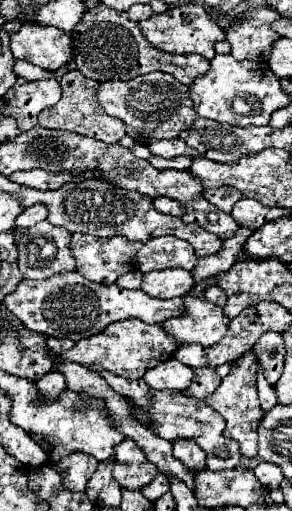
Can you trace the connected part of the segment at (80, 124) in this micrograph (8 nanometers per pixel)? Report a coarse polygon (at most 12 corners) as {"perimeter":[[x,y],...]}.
{"perimeter":[[79,70],[61,78],[63,94],[39,114],[39,126],[113,144],[123,120],[107,116],[99,82]]}

